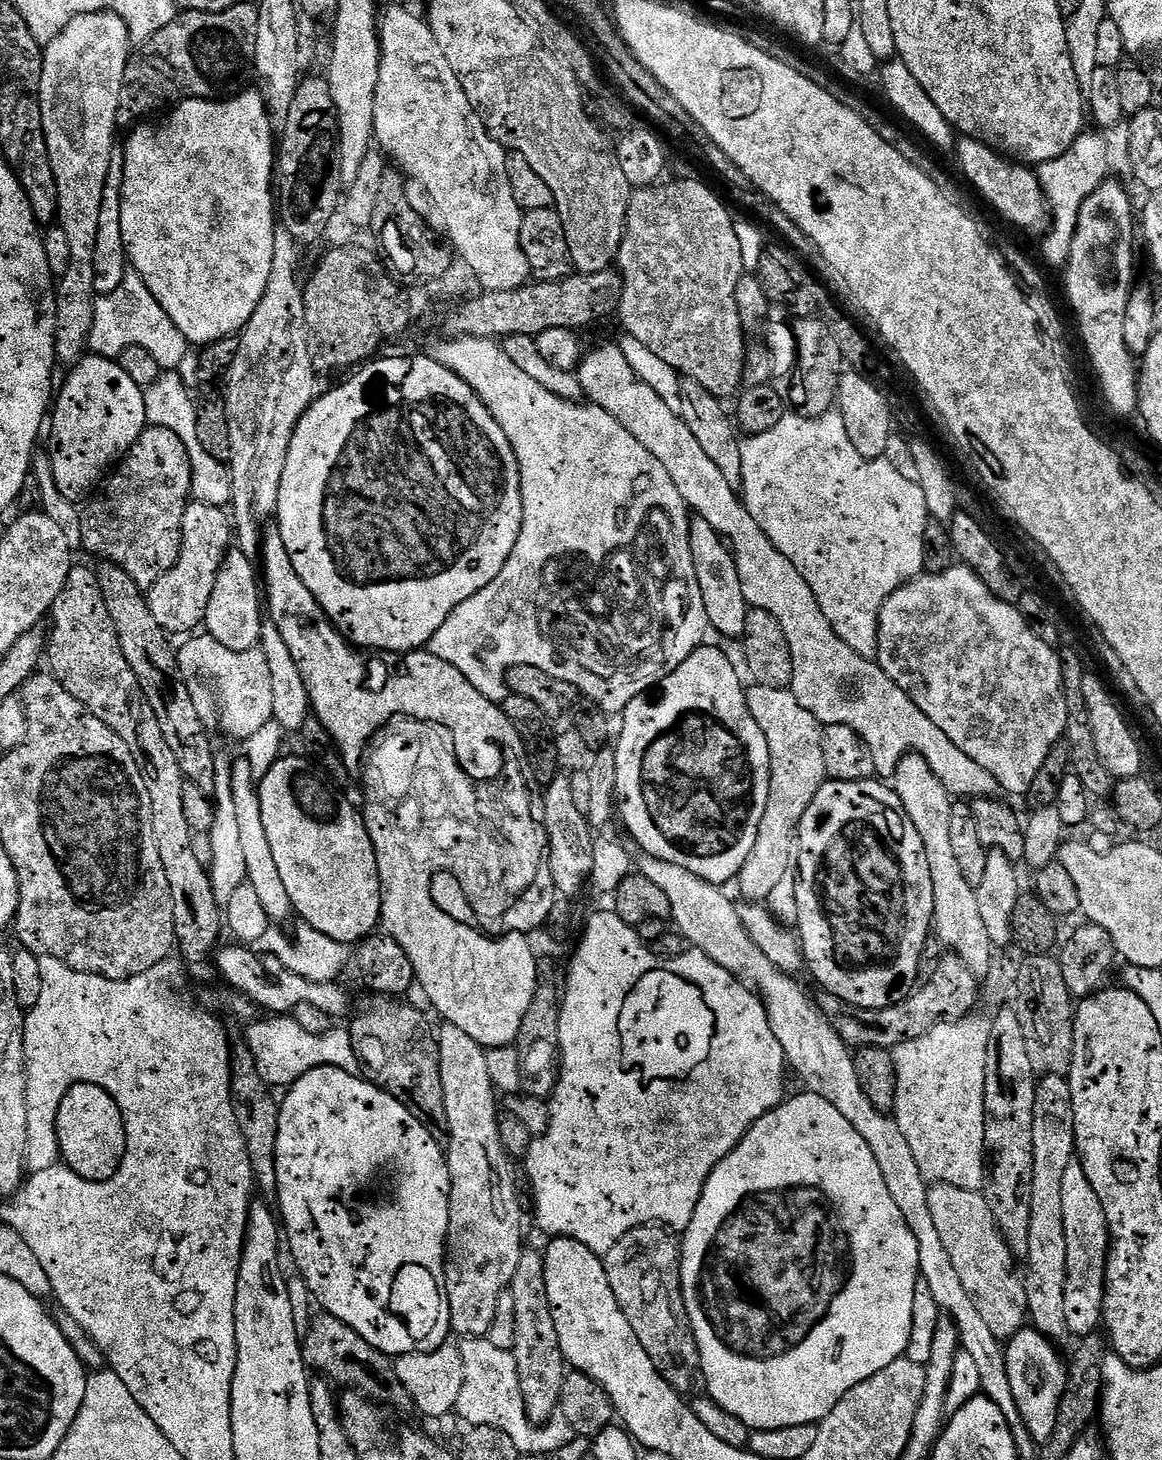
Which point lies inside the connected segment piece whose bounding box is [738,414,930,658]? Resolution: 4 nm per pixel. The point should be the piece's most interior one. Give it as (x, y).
(854, 529)

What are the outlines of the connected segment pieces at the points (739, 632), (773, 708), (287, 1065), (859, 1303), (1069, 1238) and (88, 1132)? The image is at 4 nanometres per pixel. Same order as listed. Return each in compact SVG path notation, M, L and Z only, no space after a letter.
M705 524L697 525L690 534L690 556L704 614L718 633L737 639L743 635L748 610L739 596L736 565L720 536Z
M749 687L746 692L748 712L760 728L764 741L768 747L766 757L766 771L768 774L768 801L766 810L762 814L762 822L758 822L758 838L754 838L754 850L750 850L744 868L738 877L740 892L748 900L767 901L771 893L778 888L782 874L793 871L794 868L794 837L796 828L800 825L802 814L806 806L814 800L814 794L828 780L825 763L822 762L822 748L820 746L821 723L810 712L799 705L791 691L776 689L760 689Z
M284 1016L250 1025L248 1048L252 1051L252 1060L256 1063L261 1082L281 1090L287 1089L298 1078L302 1078L302 1074L315 1068L352 1070L358 1064L356 1052L352 1048L352 1037L347 1031L324 1032L319 1036L316 1032L307 1032L298 1021L287 1020Z
M803 1094L803 1095L804 1095L804 1096L792 1096L792 1095L789 1095L789 1096L788 1096L788 1097L787 1097L787 1099L785 1099L785 1100L784 1100L784 1101L783 1101L783 1102L782 1102L782 1103L780 1103L780 1105L779 1105L779 1106L778 1106L778 1107L776 1107L776 1108L775 1108L775 1110L773 1110L773 1112L768 1112L768 1113L767 1113L767 1114L766 1114L766 1115L764 1115L764 1116L763 1116L763 1118L761 1118L761 1119L760 1119L760 1120L759 1120L759 1121L758 1121L758 1122L757 1122L757 1123L756 1123L756 1125L755 1125L755 1126L753 1126L753 1128L752 1128L752 1129L751 1129L751 1130L749 1130L749 1131L748 1131L748 1133L746 1133L746 1134L745 1134L745 1136L744 1136L744 1137L743 1137L743 1138L741 1138L741 1139L740 1139L740 1144L739 1144L739 1145L738 1145L738 1147L736 1147L736 1149L735 1149L735 1150L733 1150L733 1151L732 1151L732 1153L731 1153L731 1154L730 1154L730 1155L729 1155L729 1156L728 1156L728 1157L726 1157L726 1159L724 1159L724 1161L723 1161L723 1162L722 1162L722 1163L721 1163L721 1164L719 1164L719 1166L718 1166L718 1167L716 1167L716 1169L714 1169L714 1171L712 1171L712 1173L711 1173L711 1174L710 1174L710 1178L709 1178L709 1179L708 1179L708 1181L707 1181L707 1182L706 1182L706 1186L705 1186L705 1187L704 1187L704 1189L703 1189L703 1190L702 1190L702 1194L701 1194L701 1195L700 1195L700 1201L699 1201L699 1202L698 1202L698 1206L697 1206L697 1207L696 1207L696 1209L695 1209L695 1210L694 1210L694 1218L693 1218L693 1219L692 1219L692 1220L691 1220L691 1222L689 1222L689 1224L688 1224L688 1226L687 1226L687 1228L685 1228L685 1229L683 1229L683 1232L682 1232L682 1247L681 1247L681 1249L680 1249L680 1291L681 1291L681 1293L682 1293L682 1312L683 1312L683 1315L684 1315L684 1316L685 1316L685 1317L686 1317L686 1323L687 1323L687 1325L688 1325L688 1327L689 1327L689 1329L690 1329L690 1331L691 1331L691 1333L692 1333L692 1338L693 1338L693 1340L695 1340L695 1341L696 1341L696 1350L697 1350L697 1352L699 1352L699 1353L700 1353L700 1371L701 1371L701 1373L702 1373L702 1380L703 1380L703 1383L704 1383L704 1380L705 1380L705 1382L706 1382L706 1383L708 1383L708 1390L706 1390L706 1392L707 1392L707 1395L708 1395L708 1396L709 1396L709 1397L711 1397L711 1400L712 1400L712 1401L713 1401L713 1403L715 1403L715 1404L716 1404L716 1405L717 1405L717 1407L719 1407L719 1408L722 1408L722 1409L724 1409L724 1410L725 1410L725 1411L726 1411L726 1412L728 1412L728 1413L729 1413L729 1414L730 1414L730 1415L732 1415L732 1416L733 1416L733 1417L734 1417L734 1418L736 1418L736 1419L737 1419L737 1420L738 1420L738 1421L739 1421L739 1423L741 1423L741 1424L744 1424L744 1425L745 1425L745 1427L747 1427L747 1428L748 1428L748 1429L749 1429L749 1430L759 1430L759 1431L761 1431L761 1432L764 1432L764 1431L777 1431L777 1430L779 1430L779 1429L780 1429L780 1428L786 1428L786 1427L796 1427L796 1426L802 1426L802 1425L803 1425L803 1424L814 1424L814 1425L819 1425L819 1423L820 1423L820 1421L821 1421L821 1420L824 1420L824 1419L825 1419L825 1418L826 1418L826 1414L830 1414L830 1410L834 1410L834 1406L838 1406L838 1402L842 1402L842 1398L843 1398L843 1397L844 1397L844 1395L846 1395L846 1394L847 1394L847 1393L848 1393L848 1392L849 1392L849 1391L850 1391L850 1390L854 1390L854 1386L858 1386L858 1385L859 1385L859 1384L861 1384L861 1383L862 1383L862 1382L866 1382L866 1378L870 1378L870 1377L871 1377L871 1376L873 1376L873 1375L874 1375L874 1374L878 1374L878 1373L879 1373L879 1372L881 1372L881 1371L882 1371L882 1370L886 1370L886 1366L890 1366L890 1362L894 1362L894 1361L895 1361L895 1360L898 1360L898 1359L901 1359L901 1357L903 1357L903 1356L904 1356L904 1355L905 1355L905 1352L906 1352L906 1350L907 1350L907 1348L908 1348L908 1344L909 1344L909 1341L910 1341L910 1340L911 1340L911 1339L912 1339L912 1334L913 1334L913 1323L914 1323L914 1316L912 1316L912 1303L914 1303L914 1302L915 1302L915 1300L916 1300L916 1284L917 1284L917 1288L918 1288L918 1283L919 1283L919 1280L920 1280L920 1275L919 1275L919 1258L918 1258L918 1250L917 1250L917 1240L916 1240L916 1239L914 1239L914 1238L913 1238L913 1234L912 1234L912 1232L911 1232L911 1230L909 1230L909 1228L908 1228L908 1224L907 1224L907 1223L906 1223L906 1222L905 1222L905 1220L904 1220L904 1218L903 1218L903 1216L901 1216L901 1214L900 1214L900 1212L899 1212L899 1211L898 1211L898 1210L897 1210L897 1206L896 1206L896 1204L895 1204L895 1203L894 1203L894 1201L893 1201L893 1199L892 1199L892 1198L890 1198L890 1194L889 1194L889 1190L888 1190L888 1187L887 1187L887 1186L886 1186L886 1184L885 1184L885 1180L884 1180L884 1179L883 1179L883 1178L882 1178L882 1174L881 1174L881 1171L880 1171L880 1170L878 1170L878 1164L877 1164L877 1160L876 1160L876 1159L875 1159L875 1158L874 1158L874 1156L873 1156L873 1152L872 1152L872 1151L871 1151L871 1150L870 1150L870 1148L869 1148L869 1147L868 1147L868 1146L866 1146L866 1142L865 1142L865 1140L864 1140L864 1139L863 1139L863 1138L862 1138L862 1136L861 1136L861 1135L859 1135L859 1134L857 1134L857 1132L856 1132L856 1131L855 1131L855 1130L854 1130L854 1129L853 1129L853 1127L852 1127L852 1126L850 1126L850 1124L849 1124L849 1123L848 1123L848 1122L847 1122L847 1120L846 1120L846 1118L842 1118L842 1114L838 1114L838 1110L834 1110L834 1106L830 1106L830 1102L826 1102L826 1101L825 1101L825 1100L824 1100L824 1099L823 1099L823 1098L822 1098L822 1097L820 1097L820 1096L814 1096L814 1095L811 1095L811 1094Z
M1078 1162L1068 1164L1062 1174L1060 1206L1068 1268L1068 1280L1064 1284L1064 1317L1068 1332L1083 1338L1093 1335L1102 1324L1104 1266L1108 1259L1109 1238L1104 1212Z
M76 1084L64 1095L56 1111L56 1142L63 1167L83 1180L109 1180L116 1173L124 1150L124 1130L116 1103L93 1084Z

